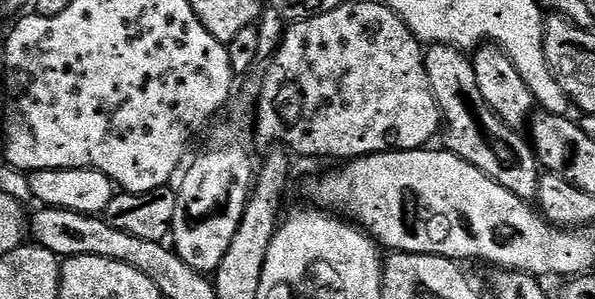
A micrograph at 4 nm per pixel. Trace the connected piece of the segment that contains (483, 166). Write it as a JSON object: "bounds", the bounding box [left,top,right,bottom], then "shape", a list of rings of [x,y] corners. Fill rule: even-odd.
{"bounds":[424,45,542,202],"shape":[[[428,45],[424,66],[446,126],[443,144],[448,152],[478,167],[478,171],[494,179],[494,183],[502,183],[502,187],[518,195],[518,199],[535,202],[542,176],[541,166],[536,160],[536,150],[525,138],[523,141],[516,134],[519,132],[513,126],[508,125],[492,110],[486,99],[482,99],[482,90],[478,88],[478,78],[474,76],[471,56],[454,45]]]}

